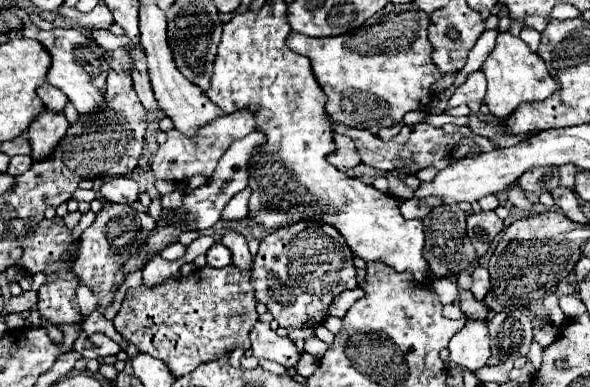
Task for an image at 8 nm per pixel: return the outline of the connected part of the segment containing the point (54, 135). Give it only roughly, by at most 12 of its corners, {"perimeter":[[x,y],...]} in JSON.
{"perimeter":[[55,112],[31,122],[27,138],[33,162],[51,156],[69,122]]}

